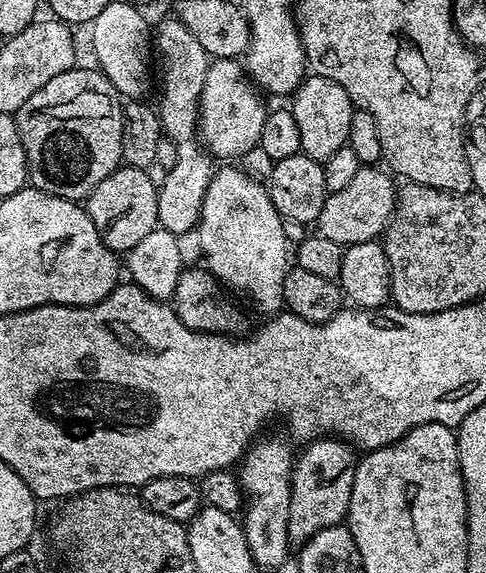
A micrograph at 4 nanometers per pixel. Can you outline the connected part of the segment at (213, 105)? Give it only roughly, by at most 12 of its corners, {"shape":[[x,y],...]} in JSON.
{"shape":[[211,60],[199,138],[213,158],[257,148],[268,112],[239,60]]}

